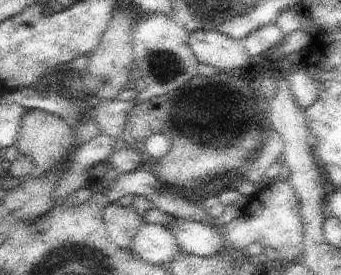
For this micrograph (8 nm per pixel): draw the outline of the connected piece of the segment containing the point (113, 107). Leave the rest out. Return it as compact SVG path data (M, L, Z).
M119 99L93 103L97 124L119 144L123 142L122 136L126 129L129 111L133 105L135 105L133 101L120 101Z

